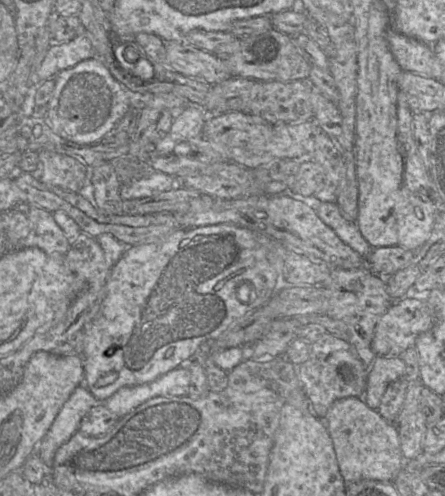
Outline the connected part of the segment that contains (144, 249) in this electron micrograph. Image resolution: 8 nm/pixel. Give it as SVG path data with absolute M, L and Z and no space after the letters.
M233 224L178 228L158 242L129 246L113 265L100 308L85 333L83 384L101 403L122 387L149 383L184 365L202 344L266 304L275 293L277 277L257 233Z

